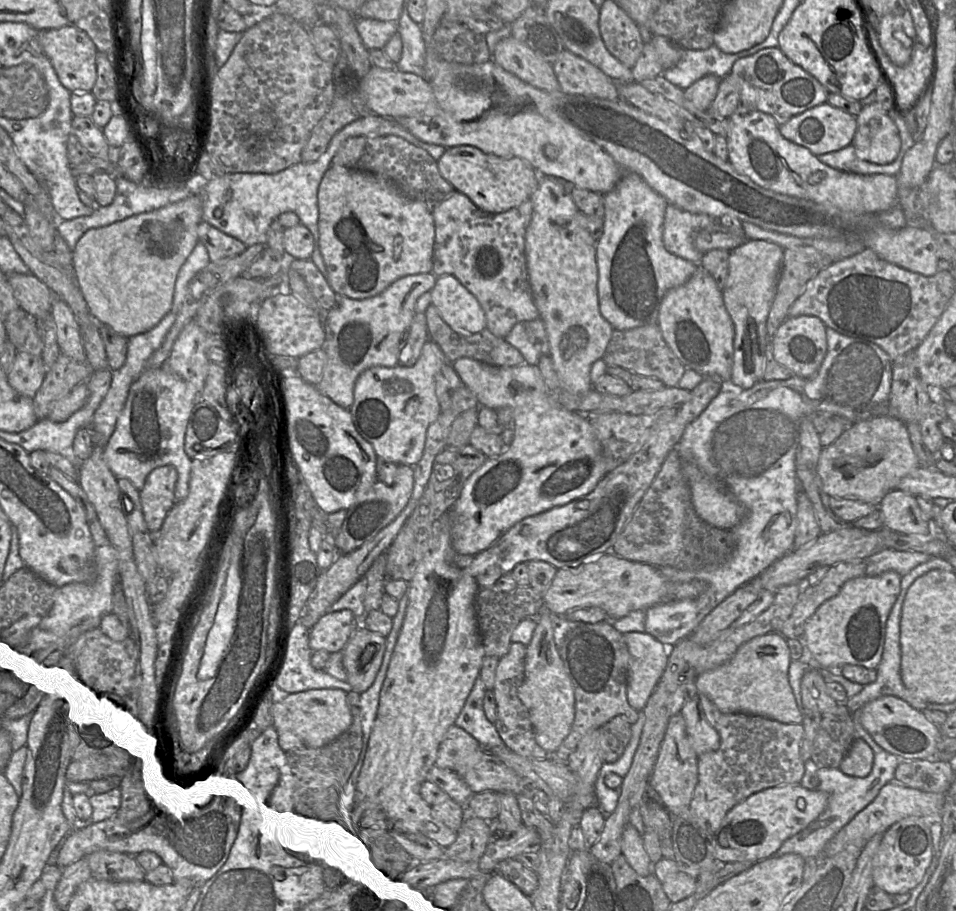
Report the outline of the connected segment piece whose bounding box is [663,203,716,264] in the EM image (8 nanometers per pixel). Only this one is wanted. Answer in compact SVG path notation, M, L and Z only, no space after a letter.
M668 203L663 225L663 243L666 250L698 264L703 253L695 247L694 237L713 221L716 220L707 214L687 212Z

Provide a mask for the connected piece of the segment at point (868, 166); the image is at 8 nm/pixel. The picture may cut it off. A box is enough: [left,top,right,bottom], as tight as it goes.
[818,145,905,175]

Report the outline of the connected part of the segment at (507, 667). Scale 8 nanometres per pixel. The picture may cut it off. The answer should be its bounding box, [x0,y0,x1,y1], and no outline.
[493,642,551,759]

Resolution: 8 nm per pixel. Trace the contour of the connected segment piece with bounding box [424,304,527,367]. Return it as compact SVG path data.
M432 304L427 307L424 314L427 321L429 340L435 342L440 347L447 361L450 363L461 358L469 358L498 367L515 367L527 364L519 350L506 342L505 339L494 335L488 329L475 334L456 332L445 323L437 308Z

